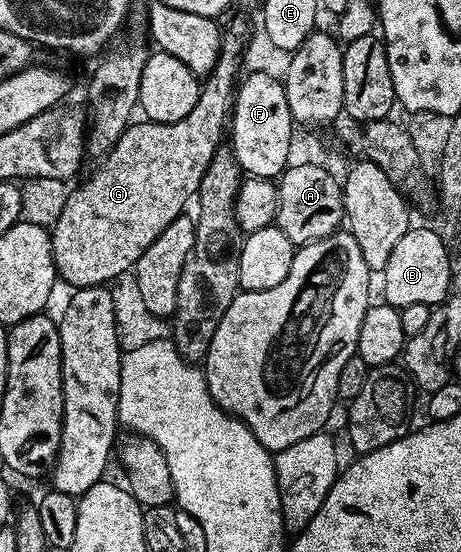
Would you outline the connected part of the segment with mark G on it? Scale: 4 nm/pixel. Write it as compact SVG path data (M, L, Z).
M243 19L233 20L222 32L217 65L202 80L197 105L181 121L132 122L110 153L102 156L103 164L74 188L65 202L61 217L50 228L51 248L56 274L71 288L104 286L119 275L128 274L161 231L184 214L183 206L196 198L201 177L205 177L209 161L213 161L224 142L243 54L251 39L251 27Z

